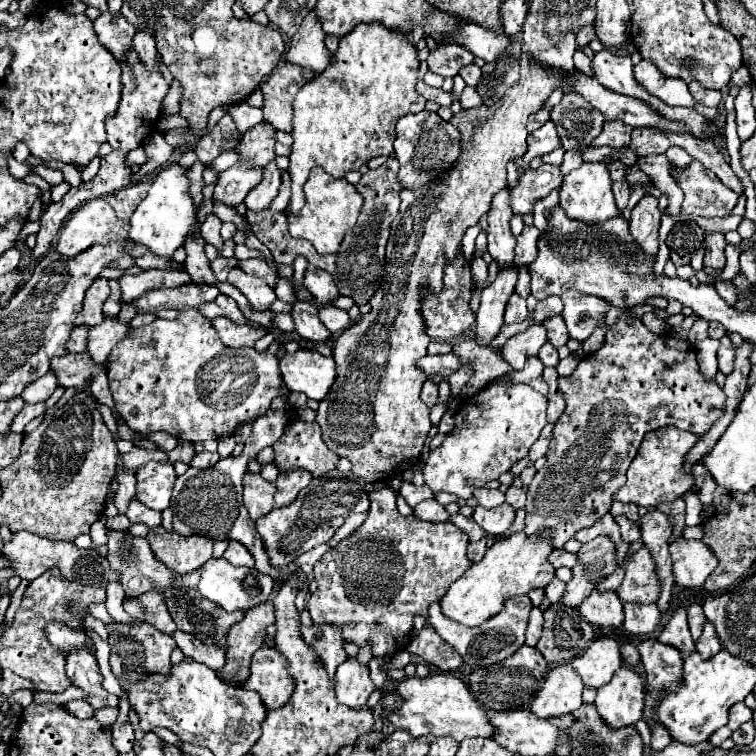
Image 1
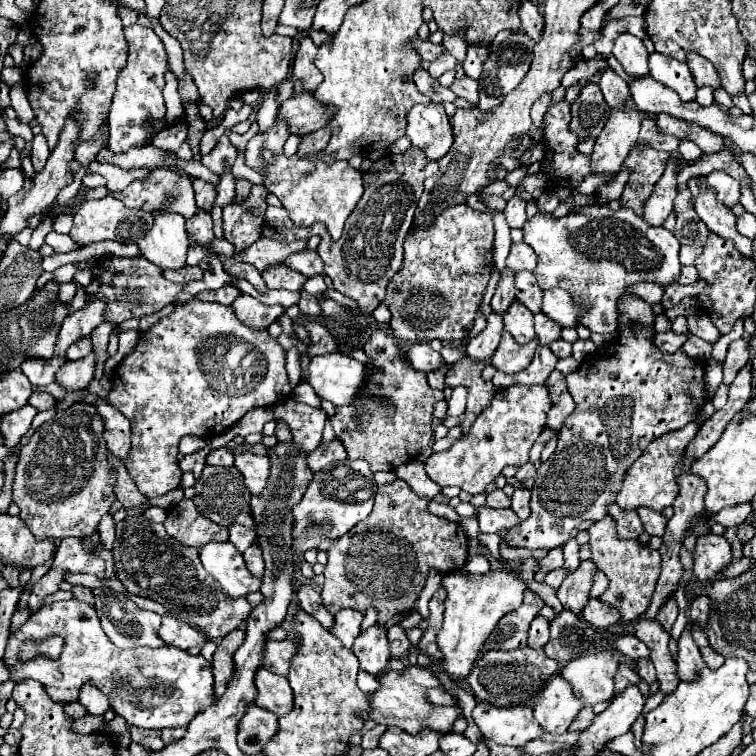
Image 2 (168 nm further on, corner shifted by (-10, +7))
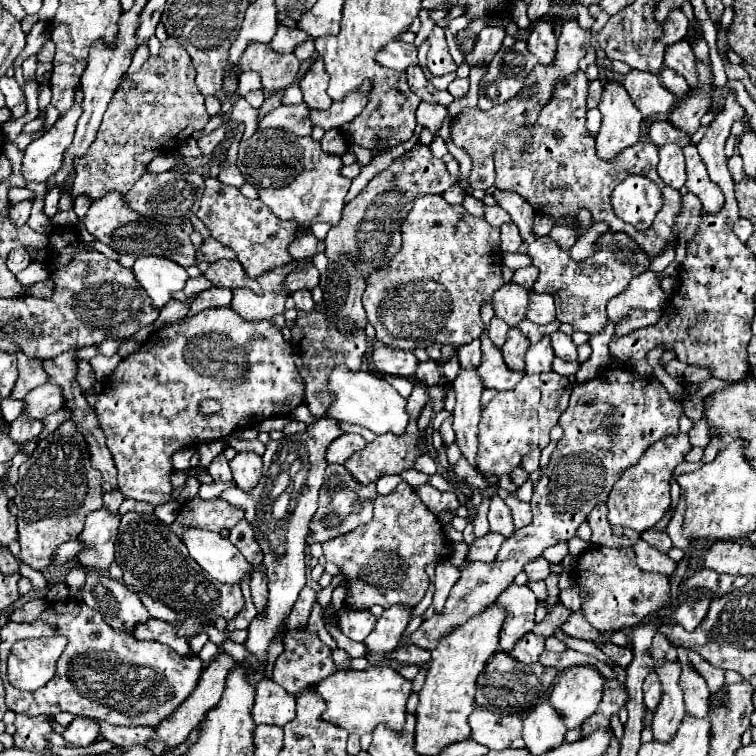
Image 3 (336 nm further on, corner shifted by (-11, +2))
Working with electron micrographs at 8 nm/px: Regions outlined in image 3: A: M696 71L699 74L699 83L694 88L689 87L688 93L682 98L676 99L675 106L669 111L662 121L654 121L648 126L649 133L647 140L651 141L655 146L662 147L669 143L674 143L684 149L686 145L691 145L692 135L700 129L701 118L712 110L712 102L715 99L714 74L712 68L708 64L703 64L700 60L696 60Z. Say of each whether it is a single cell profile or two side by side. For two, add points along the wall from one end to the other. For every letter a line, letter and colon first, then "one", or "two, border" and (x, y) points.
A: two, border (664, 119), (678, 128), (691, 135)

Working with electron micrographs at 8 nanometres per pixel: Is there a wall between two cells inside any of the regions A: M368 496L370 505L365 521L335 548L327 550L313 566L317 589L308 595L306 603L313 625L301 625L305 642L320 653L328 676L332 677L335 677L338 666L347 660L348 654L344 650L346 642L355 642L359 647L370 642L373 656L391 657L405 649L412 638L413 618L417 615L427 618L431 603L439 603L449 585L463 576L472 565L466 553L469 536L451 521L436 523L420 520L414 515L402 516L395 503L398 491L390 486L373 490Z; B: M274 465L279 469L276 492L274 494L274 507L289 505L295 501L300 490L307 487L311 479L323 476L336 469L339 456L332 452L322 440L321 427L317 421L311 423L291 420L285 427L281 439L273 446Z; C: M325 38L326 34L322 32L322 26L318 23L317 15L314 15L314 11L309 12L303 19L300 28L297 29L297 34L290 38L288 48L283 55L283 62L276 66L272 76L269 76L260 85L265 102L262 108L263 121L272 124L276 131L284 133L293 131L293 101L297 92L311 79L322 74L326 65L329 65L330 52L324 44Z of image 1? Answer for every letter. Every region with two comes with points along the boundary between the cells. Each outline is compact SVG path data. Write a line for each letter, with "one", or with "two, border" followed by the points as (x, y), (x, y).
A: two, border (313, 625), (321, 623), (335, 624), (341, 629), (341, 635), (346, 641)
B: two, border (280, 472), (301, 467), (307, 470), (313, 477)
C: two, border (283, 62), (298, 66), (306, 82)

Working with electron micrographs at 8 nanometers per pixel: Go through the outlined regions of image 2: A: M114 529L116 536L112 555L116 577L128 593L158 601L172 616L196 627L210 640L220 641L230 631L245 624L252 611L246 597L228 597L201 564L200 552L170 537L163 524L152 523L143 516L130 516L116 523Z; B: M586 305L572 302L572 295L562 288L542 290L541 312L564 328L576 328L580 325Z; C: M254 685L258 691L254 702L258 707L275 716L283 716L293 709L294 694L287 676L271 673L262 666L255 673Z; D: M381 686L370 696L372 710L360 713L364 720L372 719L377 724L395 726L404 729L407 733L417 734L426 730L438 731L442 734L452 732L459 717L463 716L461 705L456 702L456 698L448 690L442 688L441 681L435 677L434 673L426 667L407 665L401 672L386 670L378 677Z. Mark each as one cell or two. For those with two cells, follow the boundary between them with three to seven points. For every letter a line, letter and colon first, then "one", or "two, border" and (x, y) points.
A: one
B: one
C: one
D: two, border (441, 688), (431, 688), (426, 693), (426, 697), (432, 703), (455, 703)

